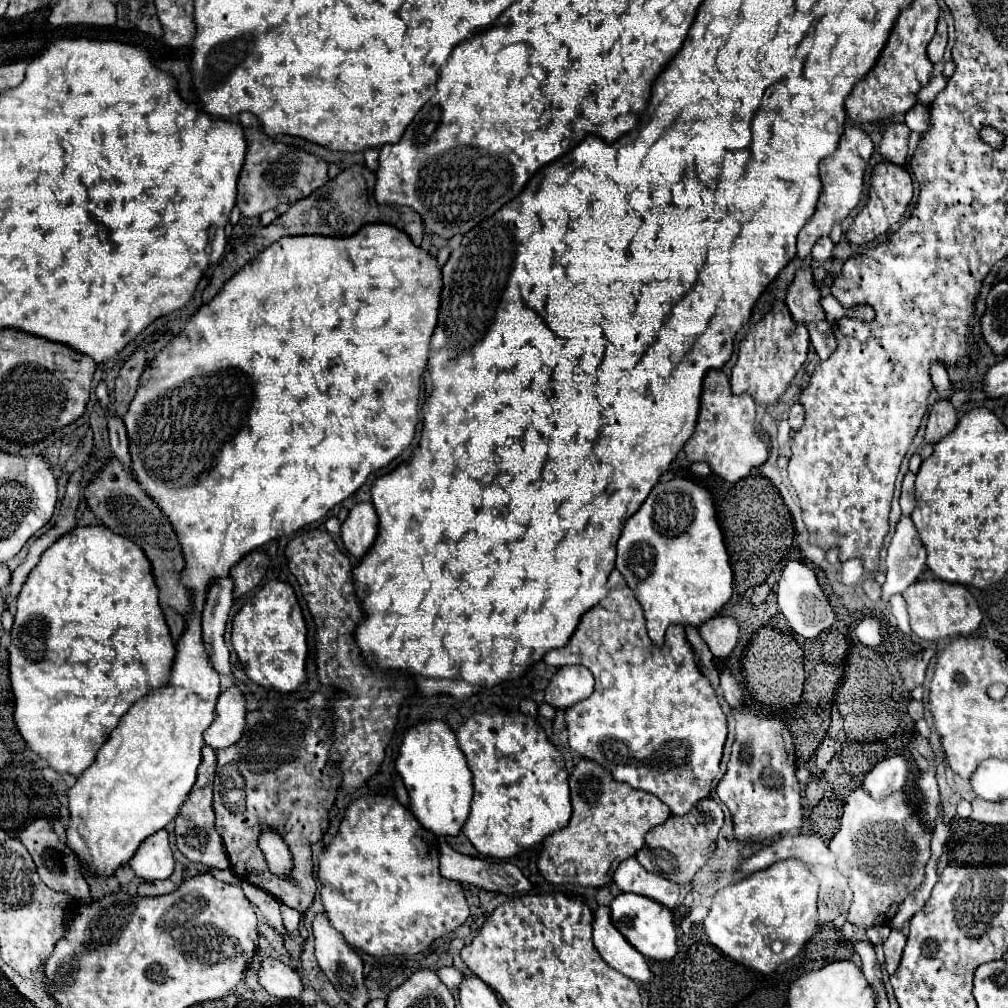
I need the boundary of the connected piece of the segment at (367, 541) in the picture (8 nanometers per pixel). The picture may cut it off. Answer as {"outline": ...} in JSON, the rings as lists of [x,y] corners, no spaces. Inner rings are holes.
{"outline":[[[369,502],[357,504],[341,526],[343,544],[357,560],[361,560],[371,550],[371,546],[375,544],[377,532],[379,532],[377,512]]]}

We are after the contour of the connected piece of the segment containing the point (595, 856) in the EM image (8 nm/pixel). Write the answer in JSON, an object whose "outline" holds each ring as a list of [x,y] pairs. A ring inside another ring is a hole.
{"outline":[[[581,760],[569,778],[573,816],[567,828],[545,838],[537,858],[541,876],[553,886],[603,888],[611,882],[617,866],[635,856],[649,828],[663,824],[669,818],[669,808],[653,794],[633,790],[627,784],[617,784],[597,762]]]}

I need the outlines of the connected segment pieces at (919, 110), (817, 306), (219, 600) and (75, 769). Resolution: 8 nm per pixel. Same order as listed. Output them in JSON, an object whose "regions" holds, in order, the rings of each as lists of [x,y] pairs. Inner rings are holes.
{"regions":[[[[915,104],[907,114],[905,114],[905,124],[909,126],[911,132],[925,134],[927,128],[931,126],[931,108],[925,104]]],[[[801,268],[795,274],[793,284],[787,290],[785,304],[797,324],[821,322],[825,320],[825,312],[821,308],[821,294],[813,284],[813,274],[809,268]]],[[[231,578],[213,580],[211,586],[207,588],[205,608],[201,614],[201,640],[209,654],[209,662],[219,674],[227,676],[231,676],[231,668],[229,668],[229,650],[223,642],[223,632],[229,608],[233,604],[231,590],[233,590]]],[[[103,524],[77,526],[43,552],[17,598],[9,672],[19,734],[53,770],[79,776],[91,766],[121,716],[151,690],[169,682],[173,658],[175,644],[159,606],[159,588],[155,588],[147,556],[133,540],[111,532]]]]}

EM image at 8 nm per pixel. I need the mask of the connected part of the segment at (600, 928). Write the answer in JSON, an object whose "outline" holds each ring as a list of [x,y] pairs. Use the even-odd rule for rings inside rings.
{"outline":[[[597,906],[593,920],[593,944],[603,960],[623,976],[645,984],[651,978],[651,968],[643,954],[639,954],[625,936],[613,928],[611,910]]]}

